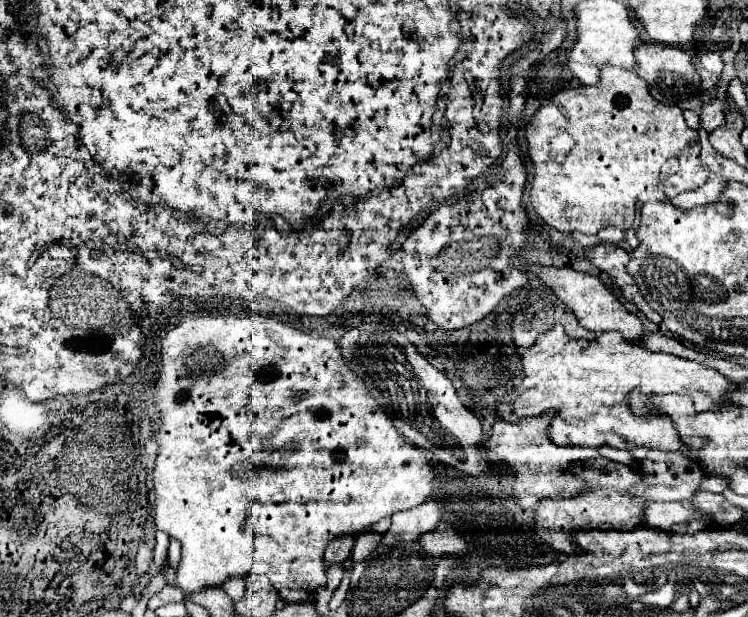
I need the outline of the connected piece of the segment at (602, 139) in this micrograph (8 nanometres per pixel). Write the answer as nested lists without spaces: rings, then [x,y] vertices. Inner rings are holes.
[[[605,66],[597,84],[557,92],[553,100],[547,100],[529,118],[525,138],[529,158],[535,162],[535,180],[529,196],[531,206],[545,224],[561,232],[579,230],[583,234],[597,234],[607,226],[629,230],[633,228],[635,202],[643,192],[657,188],[670,202],[681,192],[695,190],[709,176],[709,170],[699,162],[701,146],[697,130],[685,124],[679,106],[667,106],[655,100],[647,90],[647,82],[633,70]]]

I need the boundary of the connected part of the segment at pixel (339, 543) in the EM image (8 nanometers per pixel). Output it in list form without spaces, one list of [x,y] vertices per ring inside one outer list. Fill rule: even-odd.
[[[339,536],[337,540],[333,540],[333,544],[329,544],[325,552],[325,566],[343,564],[351,556],[353,544],[355,544],[355,536]]]

